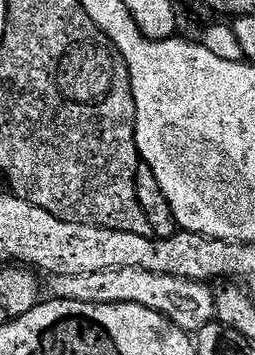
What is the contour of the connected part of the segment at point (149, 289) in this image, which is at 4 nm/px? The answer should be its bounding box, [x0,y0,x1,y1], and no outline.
[50,266,215,334]

